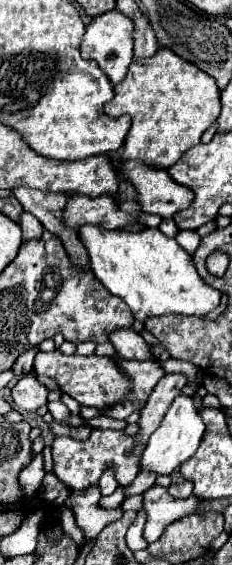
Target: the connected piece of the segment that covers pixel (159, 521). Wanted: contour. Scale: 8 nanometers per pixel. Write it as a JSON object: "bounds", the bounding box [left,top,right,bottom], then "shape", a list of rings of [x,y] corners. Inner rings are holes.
{"bounds":[143,485,199,543],"shape":[[[153,485],[149,487],[145,493],[143,493],[143,509],[147,511],[147,523],[145,523],[145,539],[149,543],[157,541],[163,533],[163,529],[171,523],[171,521],[177,521],[179,517],[187,515],[187,513],[195,513],[197,511],[197,505],[199,505],[199,499],[195,499],[193,495],[189,499],[171,499],[171,495],[167,493],[167,487],[161,487],[161,485]]]}

